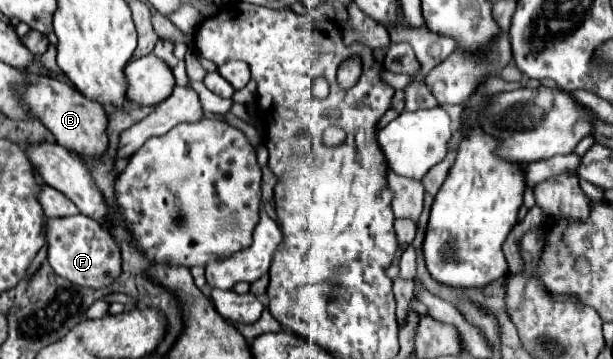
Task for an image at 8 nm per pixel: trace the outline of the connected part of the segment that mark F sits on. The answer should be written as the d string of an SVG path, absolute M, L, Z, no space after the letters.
M77 213L71 217L47 219L45 229L47 229L49 265L59 277L75 285L93 287L93 289L101 289L113 283L113 279L121 271L121 253L109 231L99 221L83 213Z

